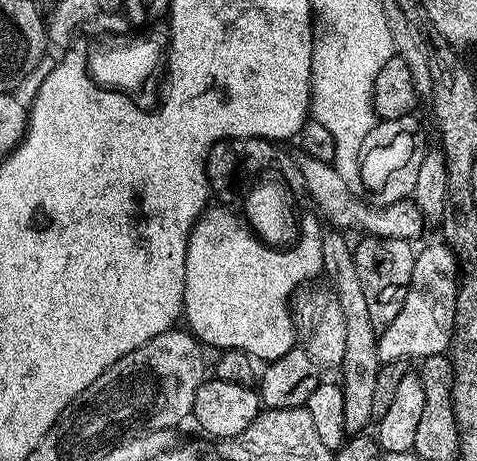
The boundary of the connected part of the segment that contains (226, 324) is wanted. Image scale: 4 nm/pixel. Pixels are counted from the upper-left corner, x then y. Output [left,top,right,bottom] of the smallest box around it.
[183,207,324,362]

